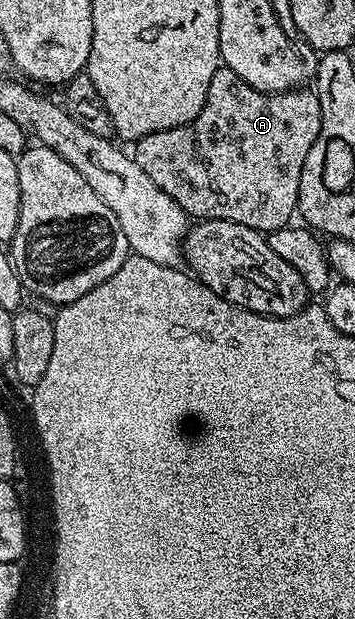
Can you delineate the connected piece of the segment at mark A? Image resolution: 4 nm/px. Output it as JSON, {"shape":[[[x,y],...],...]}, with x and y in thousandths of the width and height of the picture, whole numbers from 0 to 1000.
{"shape":[[[623,105],[620,111],[603,116],[603,129],[592,129],[592,149],[580,155],[580,168],[569,174],[569,181],[558,181],[552,192],[521,204],[434,213],[423,220],[394,225],[380,231],[377,254],[400,271],[400,278],[411,278],[411,284],[423,284],[423,291],[434,291],[434,297],[445,297],[445,304],[456,304],[456,310],[468,310],[468,317],[479,317],[479,323],[490,323],[490,330],[501,330],[501,336],[513,336],[532,354],[656,357],[662,362],[687,362],[699,368],[730,372],[735,378],[752,381],[766,373],[792,372],[797,365],[814,363],[825,357],[845,323],[851,265],[862,265],[862,252],[873,246],[873,239],[885,239],[885,226],[896,226],[896,213],[904,207],[907,181],[887,144],[837,142],[800,145],[789,152],[744,152],[732,145],[704,142],[704,136],[693,136],[693,129],[673,126],[642,107]]]}

